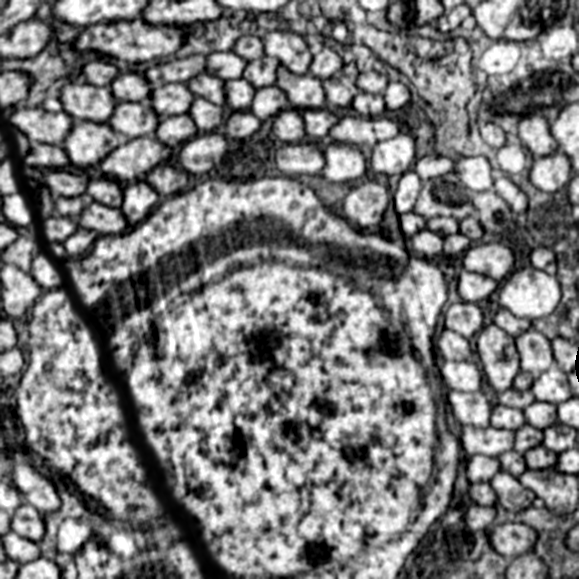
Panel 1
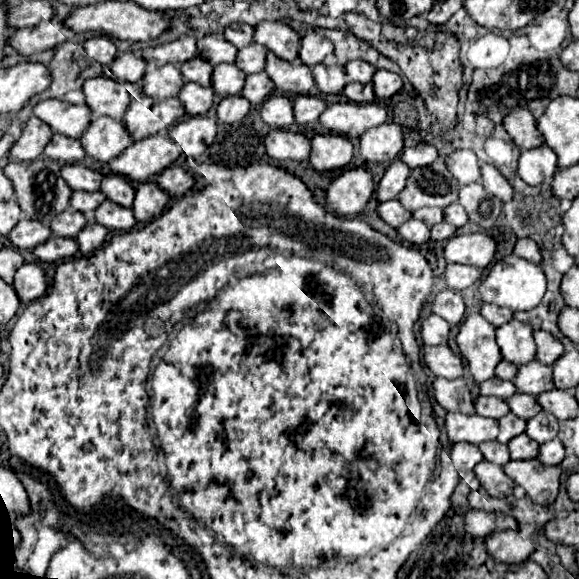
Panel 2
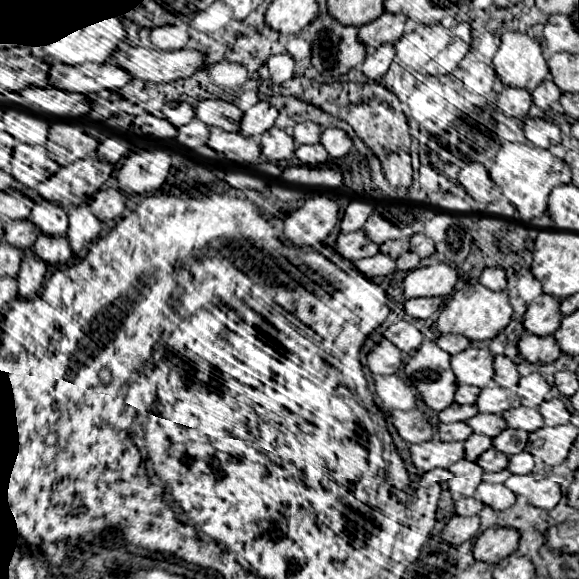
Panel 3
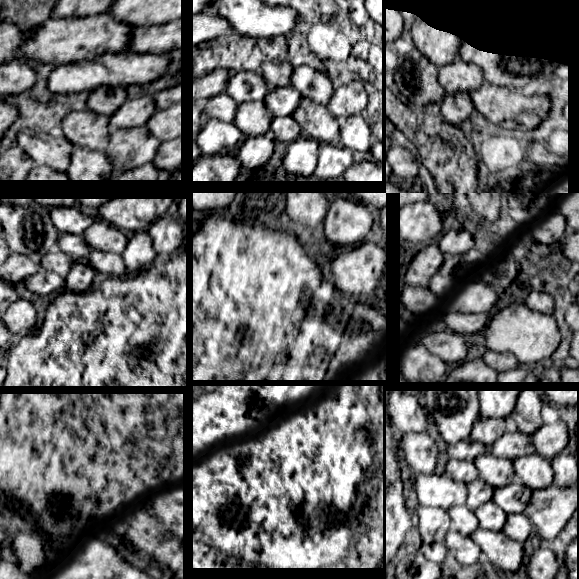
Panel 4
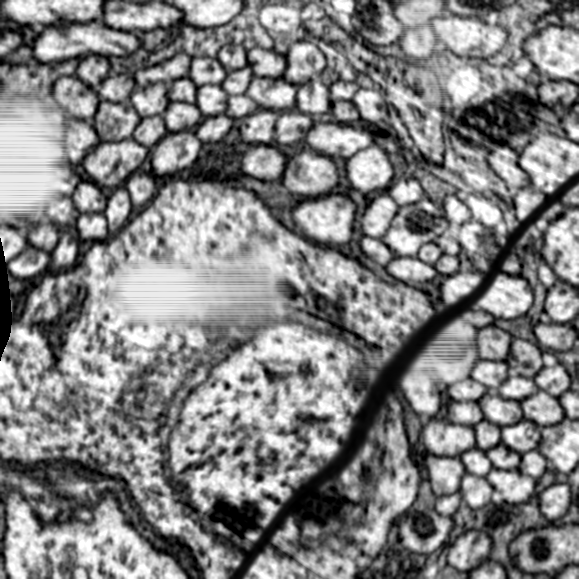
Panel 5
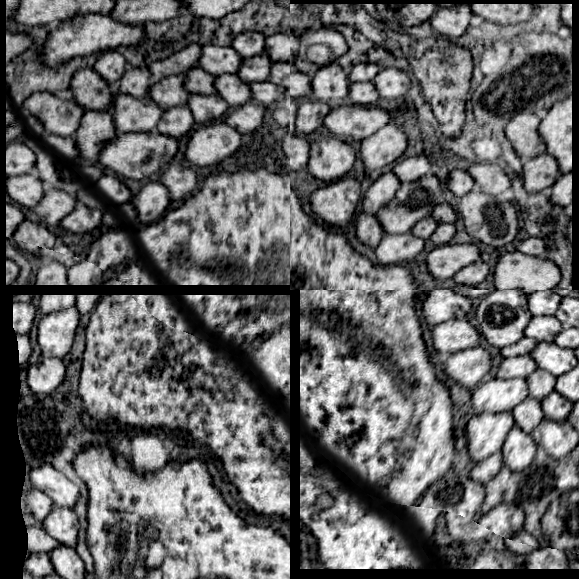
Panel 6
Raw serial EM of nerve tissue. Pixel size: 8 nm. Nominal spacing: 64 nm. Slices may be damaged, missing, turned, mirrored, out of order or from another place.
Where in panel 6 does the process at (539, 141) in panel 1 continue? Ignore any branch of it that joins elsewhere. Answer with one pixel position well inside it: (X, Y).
(521, 132)

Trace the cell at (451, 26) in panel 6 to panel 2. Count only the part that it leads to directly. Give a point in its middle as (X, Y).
(439, 16)

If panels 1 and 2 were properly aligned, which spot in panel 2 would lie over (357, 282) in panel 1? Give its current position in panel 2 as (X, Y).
(351, 267)

